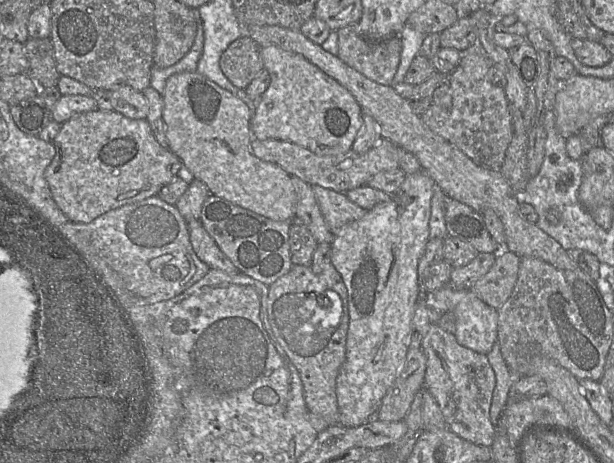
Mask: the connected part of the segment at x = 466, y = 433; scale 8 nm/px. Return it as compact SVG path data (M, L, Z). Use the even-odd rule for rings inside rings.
M438 323L431 324L429 332L422 341L422 350L427 358L424 389L438 403L448 428L473 444L490 447L496 435L496 427L490 419L490 407L496 385L496 377L487 355L477 353L460 345L454 333L444 330Z

